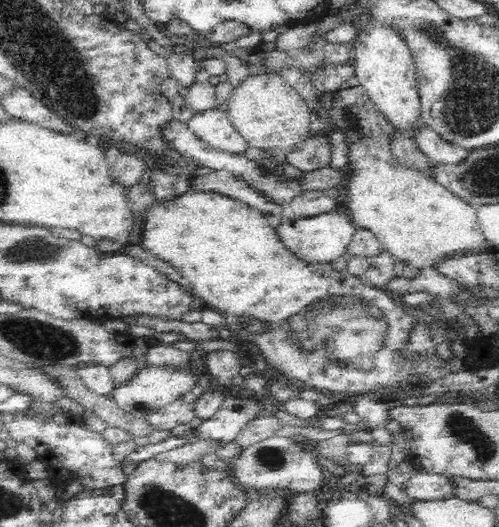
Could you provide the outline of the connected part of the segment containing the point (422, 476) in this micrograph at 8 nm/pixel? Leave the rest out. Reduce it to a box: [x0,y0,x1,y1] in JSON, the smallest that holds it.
[402,469,455,501]

